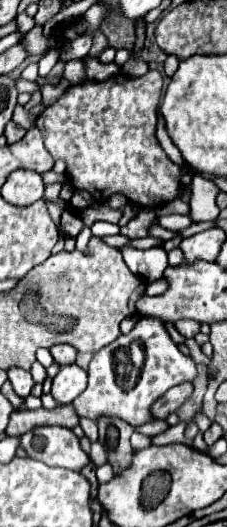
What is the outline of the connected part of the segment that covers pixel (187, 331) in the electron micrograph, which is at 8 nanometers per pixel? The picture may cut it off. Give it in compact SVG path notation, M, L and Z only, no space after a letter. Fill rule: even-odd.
M182 319L182 321L176 321L174 327L180 331L180 335L184 337L194 337L198 331L200 331L200 323L198 321L192 321L192 319Z

